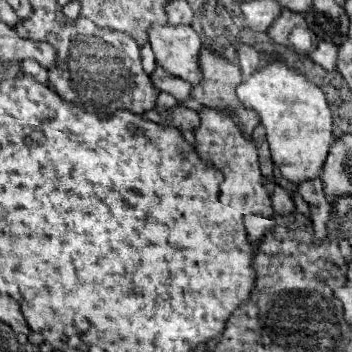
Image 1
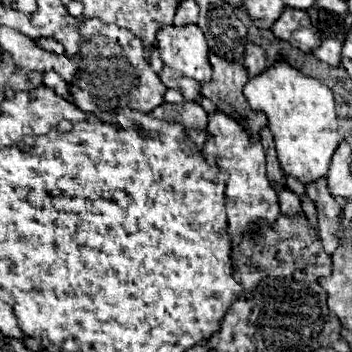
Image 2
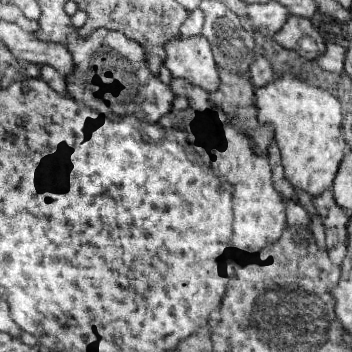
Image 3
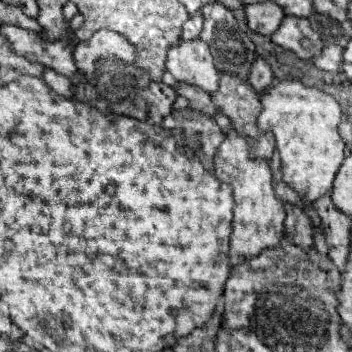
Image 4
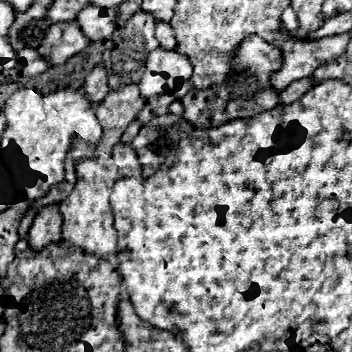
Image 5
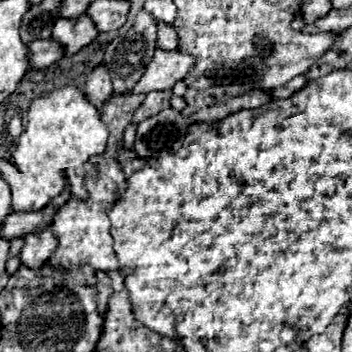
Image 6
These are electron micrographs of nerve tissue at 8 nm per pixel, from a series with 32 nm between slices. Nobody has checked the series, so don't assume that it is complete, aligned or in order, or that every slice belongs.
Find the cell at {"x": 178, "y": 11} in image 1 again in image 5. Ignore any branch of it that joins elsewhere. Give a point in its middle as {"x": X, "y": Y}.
{"x": 164, "y": 32}

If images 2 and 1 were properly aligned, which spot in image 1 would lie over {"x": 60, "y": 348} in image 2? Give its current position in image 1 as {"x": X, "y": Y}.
{"x": 66, "y": 344}

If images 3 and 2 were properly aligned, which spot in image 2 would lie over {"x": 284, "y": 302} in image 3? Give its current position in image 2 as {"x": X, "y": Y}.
{"x": 278, "y": 294}

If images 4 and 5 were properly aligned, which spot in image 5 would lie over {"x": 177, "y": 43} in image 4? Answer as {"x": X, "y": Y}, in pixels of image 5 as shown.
{"x": 181, "y": 48}

